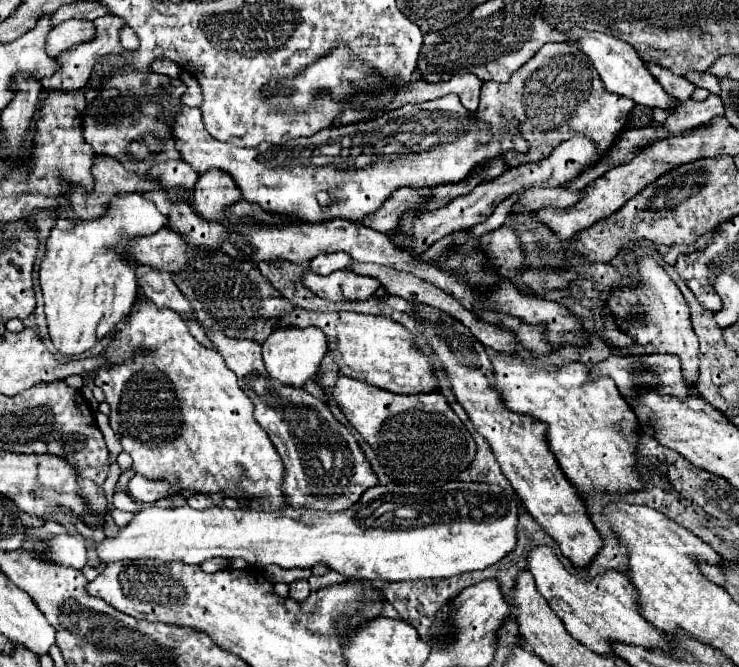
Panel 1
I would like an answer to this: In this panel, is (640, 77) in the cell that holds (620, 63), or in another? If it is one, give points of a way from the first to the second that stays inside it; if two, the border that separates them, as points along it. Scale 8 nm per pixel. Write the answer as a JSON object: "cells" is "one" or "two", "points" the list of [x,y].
{"cells":"one","points":[[625,77]]}

